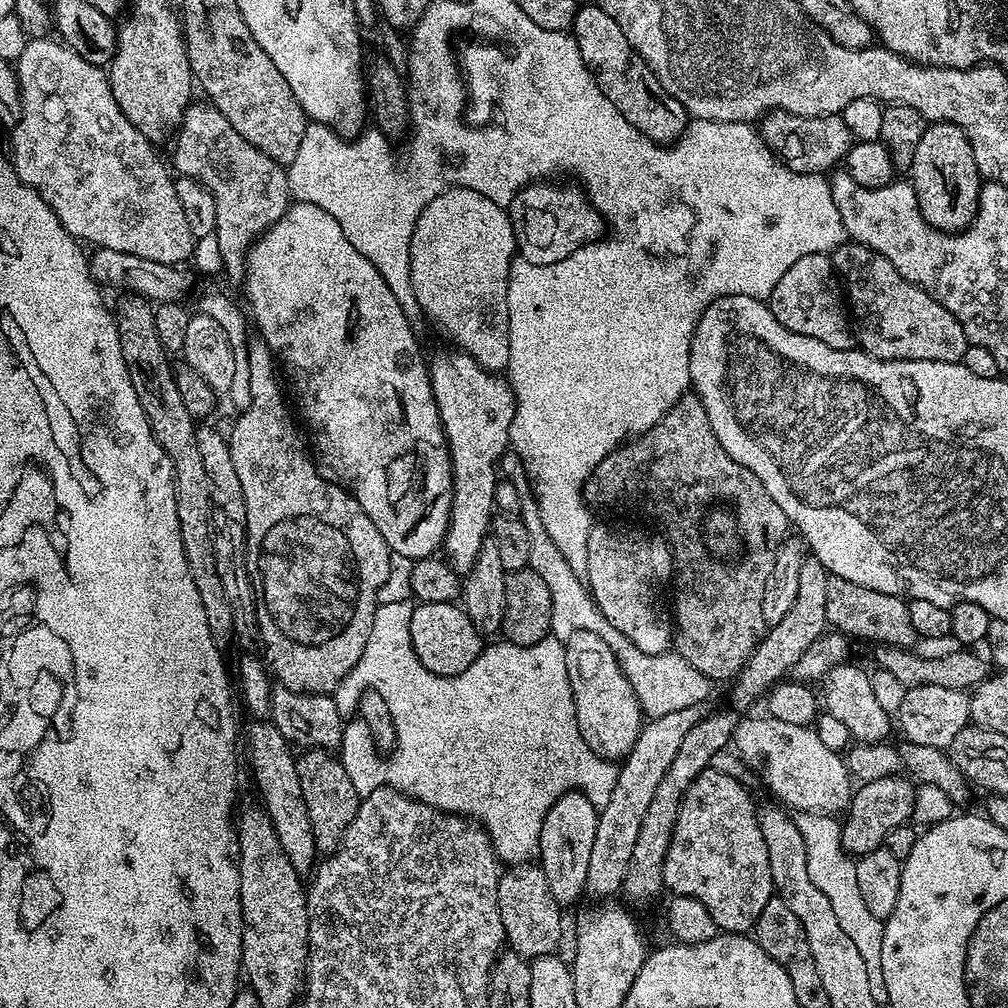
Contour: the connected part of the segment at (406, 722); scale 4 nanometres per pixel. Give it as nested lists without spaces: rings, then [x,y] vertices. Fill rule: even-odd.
[[[386,602],[377,607],[370,630],[370,638],[366,642],[362,658],[358,658],[354,670],[350,670],[350,674],[337,686],[334,693],[334,699],[341,714],[348,714],[348,711],[359,700],[362,700],[362,693],[365,690],[378,693],[381,703],[383,707],[386,706],[394,726],[396,749],[391,752],[388,758],[382,758],[378,754],[371,726],[364,720],[349,719],[344,725],[343,738],[340,740],[338,749],[338,758],[343,764],[343,769],[346,770],[350,782],[353,783],[354,788],[362,798],[369,796],[374,790],[381,787],[396,788],[399,792],[405,792],[407,796],[414,797],[415,800],[421,800],[426,806],[434,806],[439,812],[451,812],[479,824],[484,829],[485,834],[492,839],[492,849],[505,865],[529,863],[537,855],[540,846],[542,822],[546,818],[550,806],[554,806],[554,802],[558,802],[558,798],[562,798],[568,792],[582,792],[586,798],[590,798],[590,802],[599,810],[606,806],[606,802],[610,802],[610,794],[614,794],[614,786],[616,785],[617,765],[611,760],[605,760],[594,750],[590,750],[590,746],[584,740],[578,728],[576,707],[572,701],[572,687],[566,670],[565,641],[556,639],[552,634],[549,634],[542,642],[538,642],[534,646],[518,646],[500,640],[498,644],[485,645],[481,649],[480,658],[471,663],[462,674],[456,676],[438,675],[418,662],[417,655],[414,654],[414,646],[410,642],[412,610],[413,605],[409,602]]]

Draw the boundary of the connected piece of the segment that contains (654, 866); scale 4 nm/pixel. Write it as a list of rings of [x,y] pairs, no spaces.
[[[724,708],[721,712],[712,710],[690,729],[686,738],[682,738],[682,746],[678,746],[678,754],[674,754],[670,770],[666,770],[662,782],[658,782],[658,790],[654,790],[654,799],[646,809],[646,818],[642,818],[642,827],[634,842],[634,854],[630,854],[630,866],[626,870],[622,892],[634,903],[648,904],[665,891],[664,859],[666,850],[670,850],[670,838],[678,822],[680,803],[684,801],[686,790],[690,790],[698,774],[708,771],[714,754],[725,751],[732,744],[732,735],[740,719],[741,713],[736,713],[732,708]]]

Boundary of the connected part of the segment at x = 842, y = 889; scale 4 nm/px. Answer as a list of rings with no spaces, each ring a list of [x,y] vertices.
[[[801,811],[795,817],[795,822],[802,834],[802,842],[806,842],[806,868],[810,870],[810,882],[814,882],[814,886],[818,886],[822,894],[826,894],[842,931],[854,941],[855,948],[862,954],[862,962],[866,962],[866,978],[870,978],[870,994],[878,998],[881,1006],[887,1005],[886,982],[882,978],[884,921],[870,914],[862,893],[858,891],[856,860],[842,846],[841,821],[835,815]]]

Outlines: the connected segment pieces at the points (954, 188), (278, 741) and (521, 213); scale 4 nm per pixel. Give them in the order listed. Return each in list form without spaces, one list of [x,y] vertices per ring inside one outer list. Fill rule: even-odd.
[[[950,122],[929,123],[918,142],[918,150],[914,150],[910,175],[910,183],[916,192],[920,213],[930,226],[934,226],[939,232],[962,232],[971,224],[980,206],[982,177],[978,170],[978,162],[974,162],[974,150],[962,129]]]
[[[252,720],[248,728],[248,760],[252,763],[252,776],[260,790],[262,807],[268,812],[270,822],[278,834],[290,866],[301,874],[313,871],[318,860],[314,834],[310,830],[310,814],[306,814],[306,802],[302,798],[302,785],[298,782],[296,756],[293,745],[268,720]]]
[[[556,182],[527,184],[511,202],[510,215],[518,256],[525,264],[562,262],[562,258],[574,254],[574,250],[586,242],[601,239],[605,231],[606,225],[600,213],[592,207],[579,187],[563,188],[560,184],[552,183]]]

